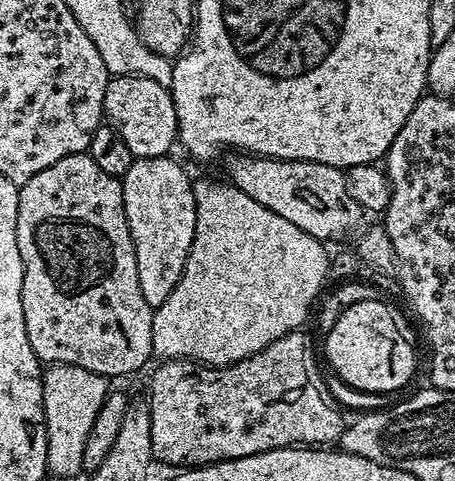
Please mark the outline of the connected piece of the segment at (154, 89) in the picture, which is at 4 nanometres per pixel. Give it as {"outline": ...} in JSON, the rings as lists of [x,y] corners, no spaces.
{"outline":[[[115,76],[110,79],[105,95],[104,119],[108,127],[116,130],[119,138],[127,142],[134,158],[166,155],[169,147],[178,143],[173,94],[146,76]]]}

